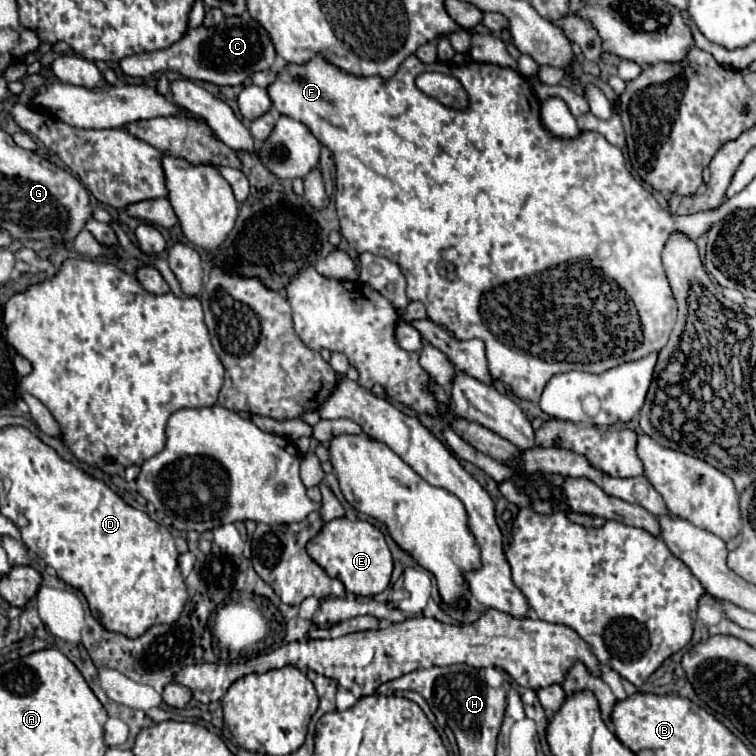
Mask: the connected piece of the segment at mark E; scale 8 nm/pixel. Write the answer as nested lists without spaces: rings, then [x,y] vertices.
[[[337,518],[323,524],[321,532],[307,544],[307,552],[331,578],[341,580],[345,584],[345,590],[351,594],[375,596],[381,594],[391,582],[391,550],[387,548],[381,530],[365,520],[351,522],[347,518]]]

